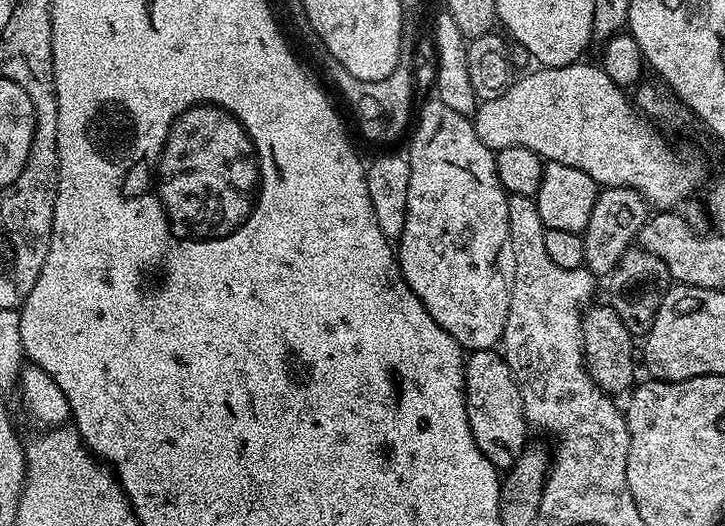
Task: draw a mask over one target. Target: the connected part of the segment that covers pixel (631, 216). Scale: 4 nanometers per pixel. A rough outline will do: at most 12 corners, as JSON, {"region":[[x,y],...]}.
{"region":[[633,188],[597,191],[584,267],[612,275],[650,205]]}

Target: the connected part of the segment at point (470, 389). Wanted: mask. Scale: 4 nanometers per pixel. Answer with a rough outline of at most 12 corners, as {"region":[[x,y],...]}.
{"region":[[499,351],[464,365],[478,450],[498,470],[529,443],[516,379]]}

